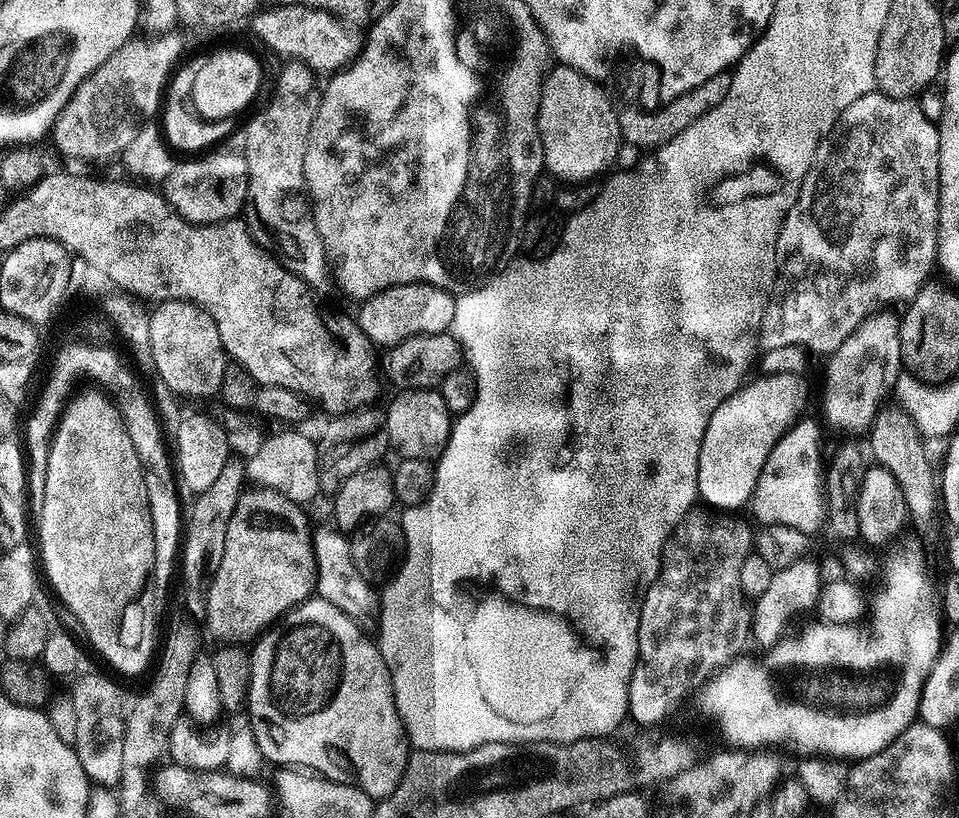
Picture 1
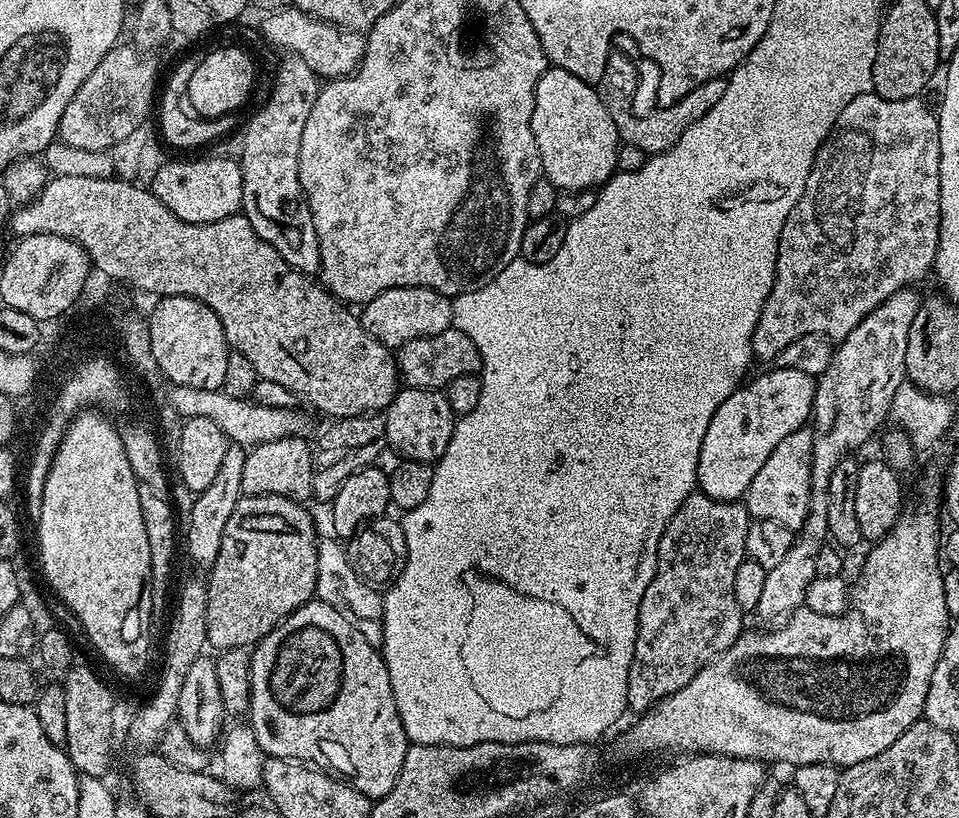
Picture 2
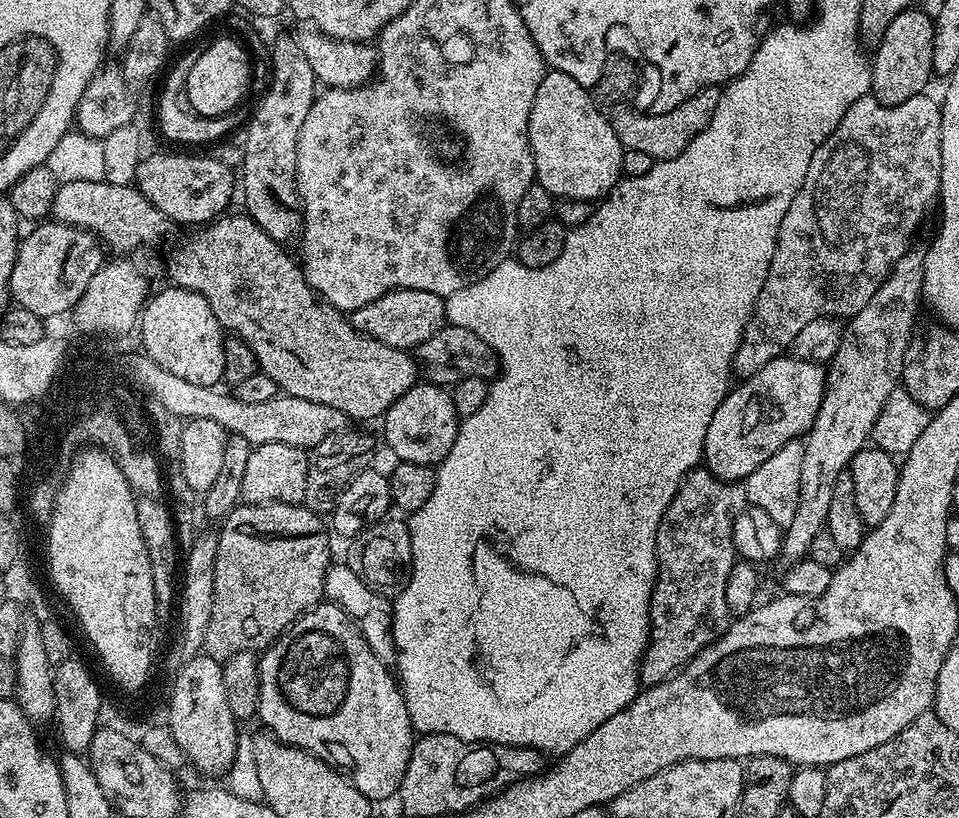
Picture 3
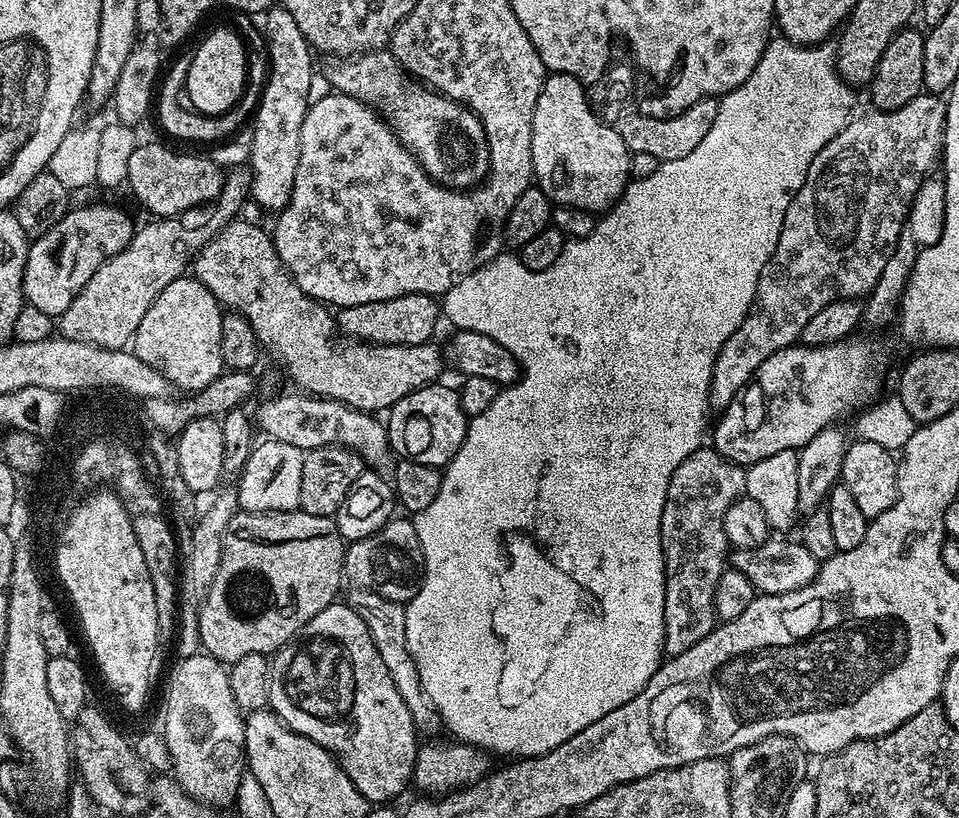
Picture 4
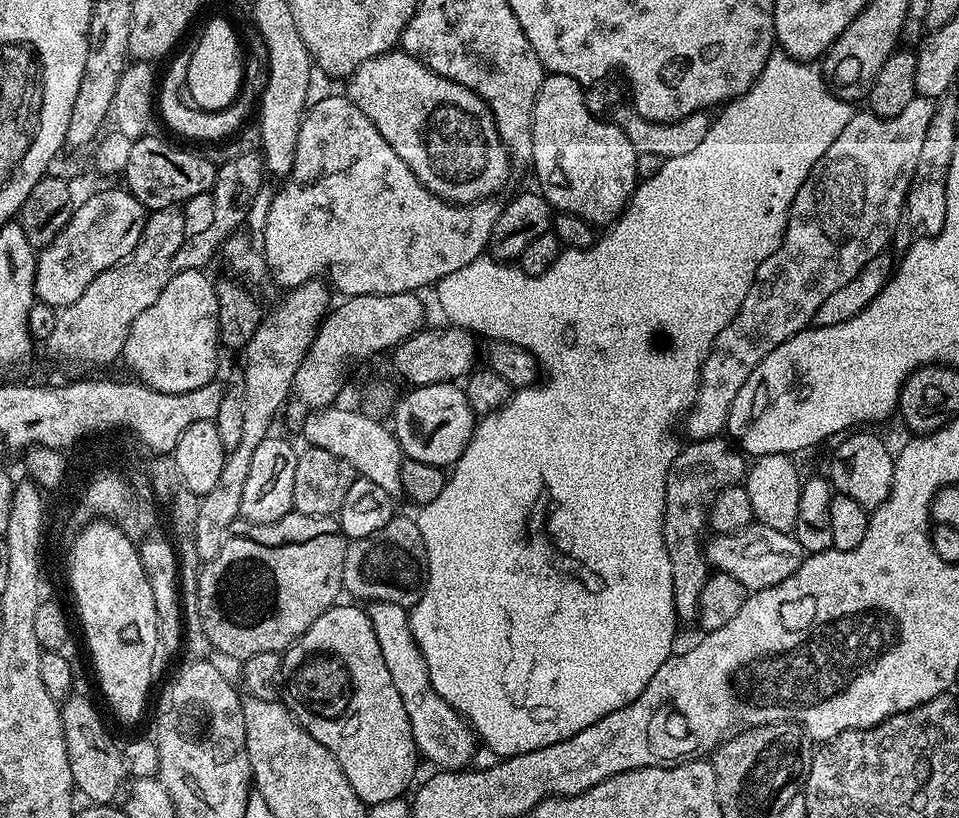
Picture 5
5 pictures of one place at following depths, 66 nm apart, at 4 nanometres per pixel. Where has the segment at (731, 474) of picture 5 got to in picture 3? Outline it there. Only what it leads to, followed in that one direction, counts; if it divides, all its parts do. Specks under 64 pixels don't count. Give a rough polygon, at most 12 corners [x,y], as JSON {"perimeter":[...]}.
{"perimeter":[[688,473],[656,535],[640,683],[727,630],[743,483]]}

